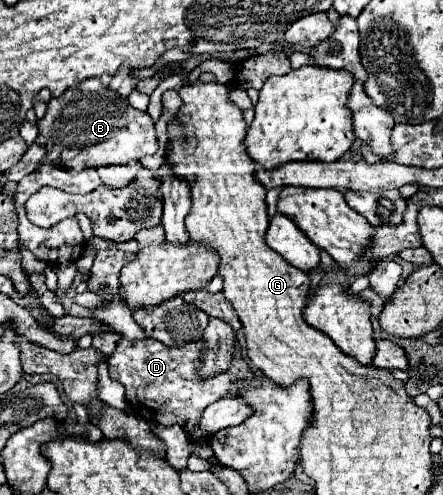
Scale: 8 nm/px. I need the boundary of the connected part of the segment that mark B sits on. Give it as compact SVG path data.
M86 79L76 87L66 89L60 97L54 97L48 103L46 117L38 121L38 129L40 135L36 143L44 145L48 151L44 163L62 163L74 171L140 161L142 157L156 153L158 145L150 115L128 105L128 99L122 99L104 87L100 79Z

